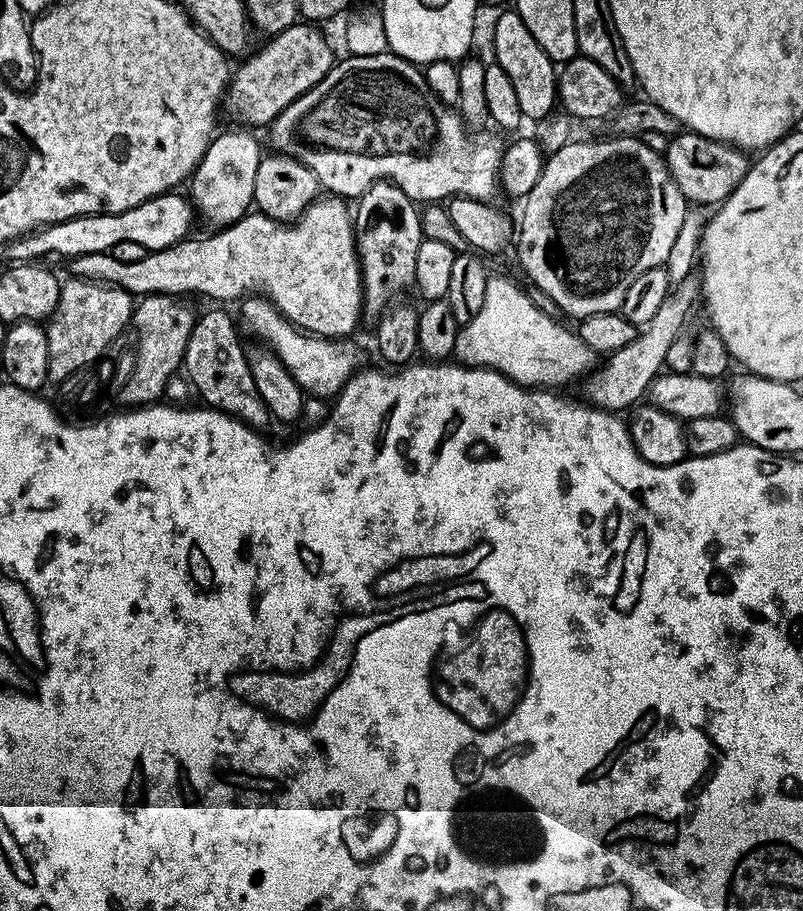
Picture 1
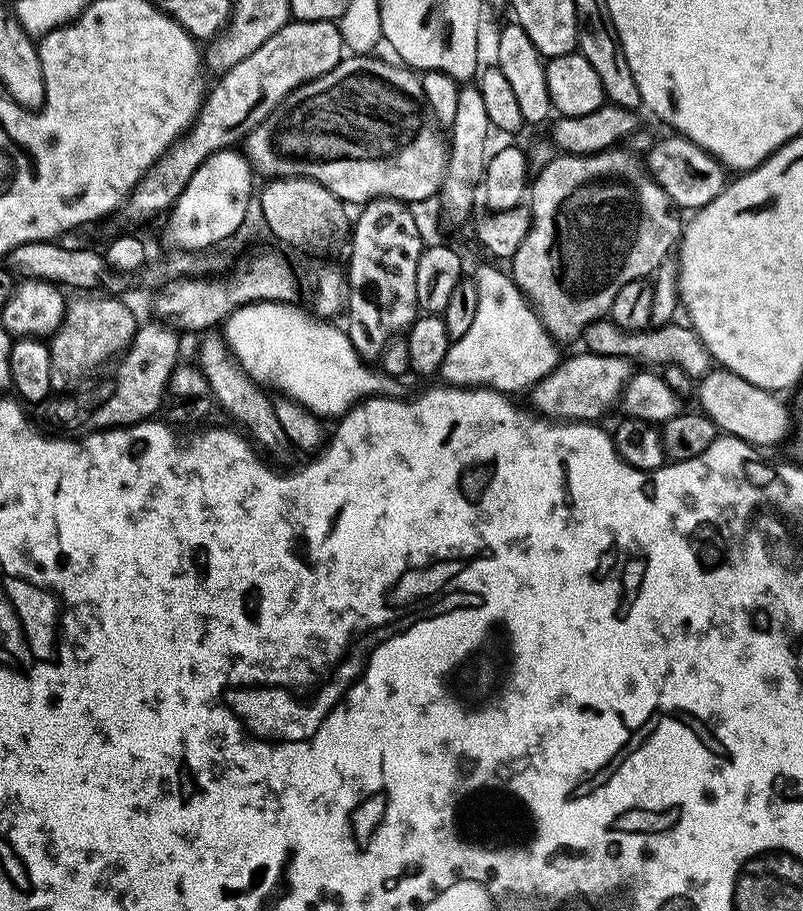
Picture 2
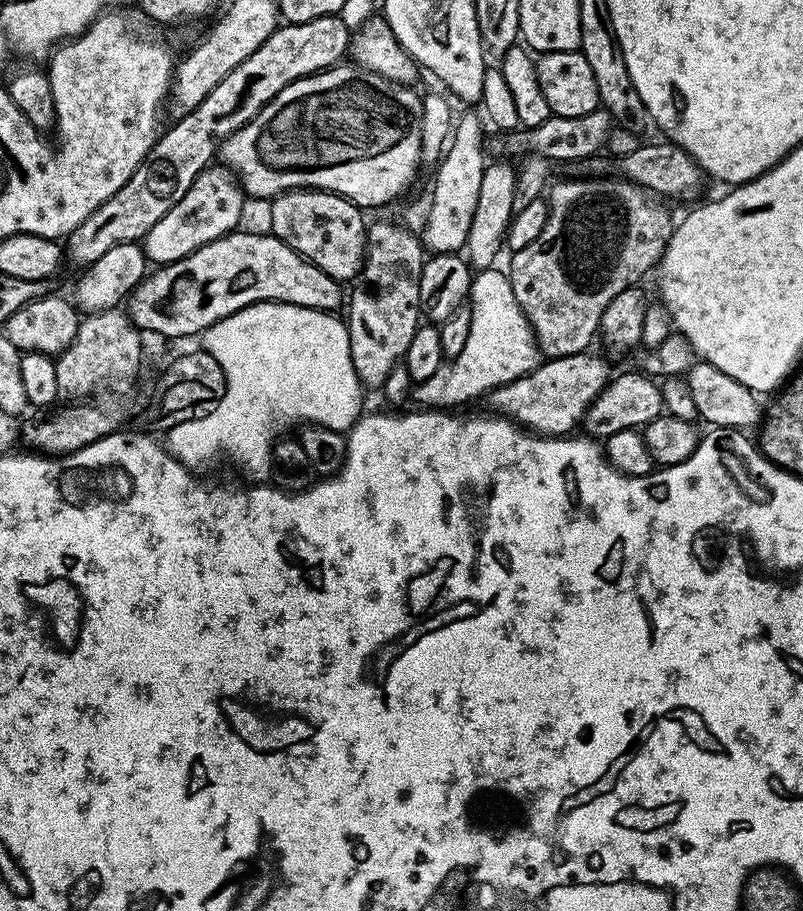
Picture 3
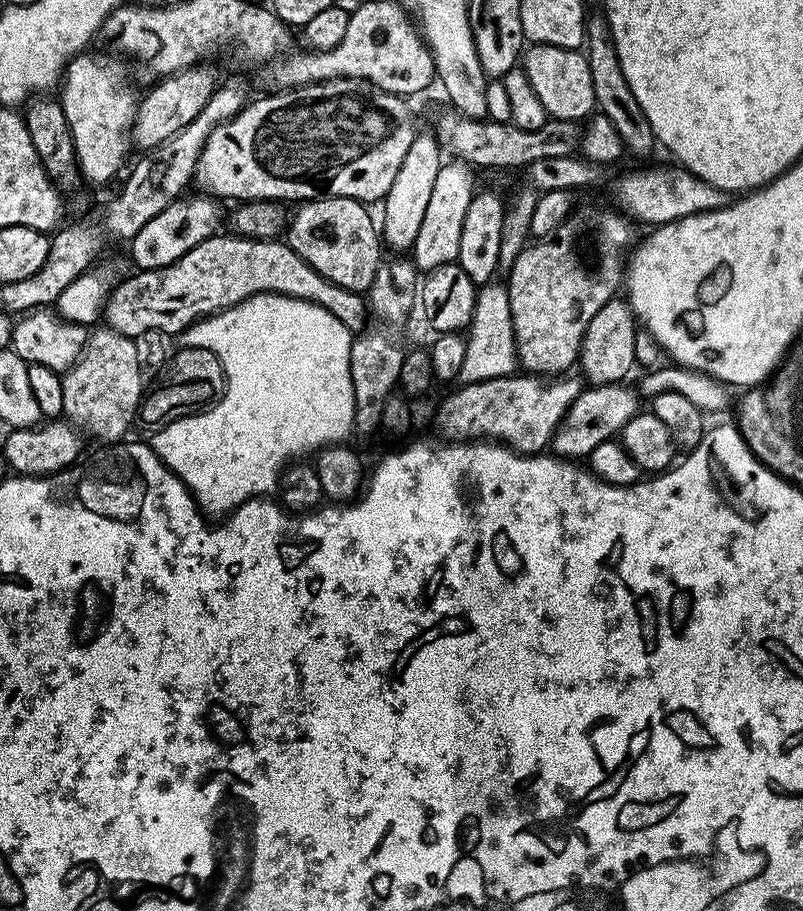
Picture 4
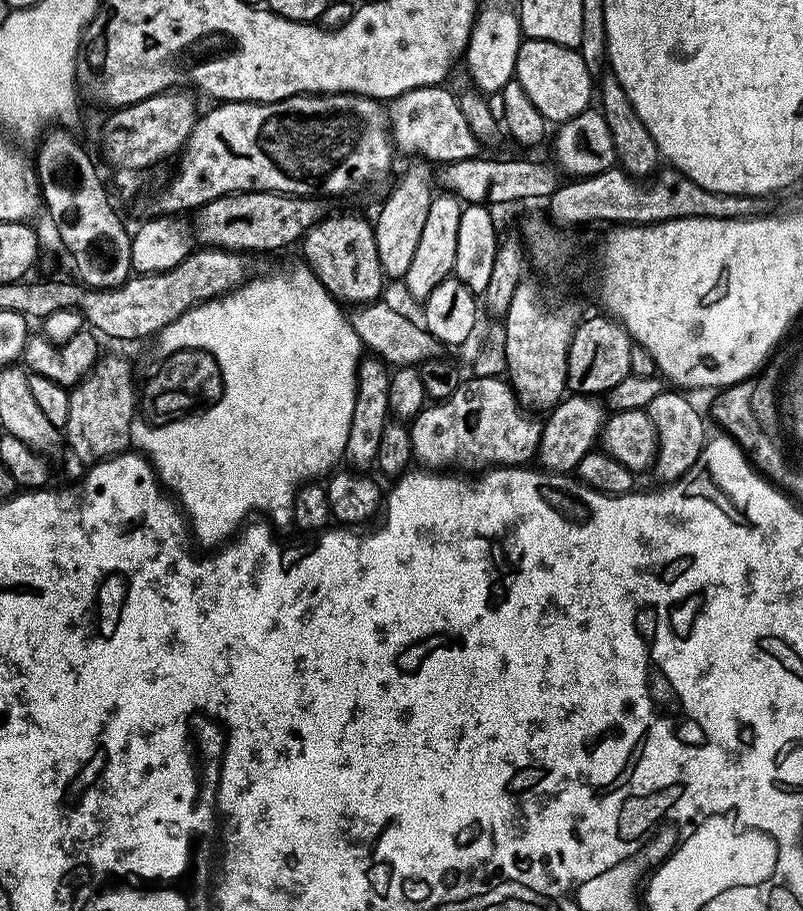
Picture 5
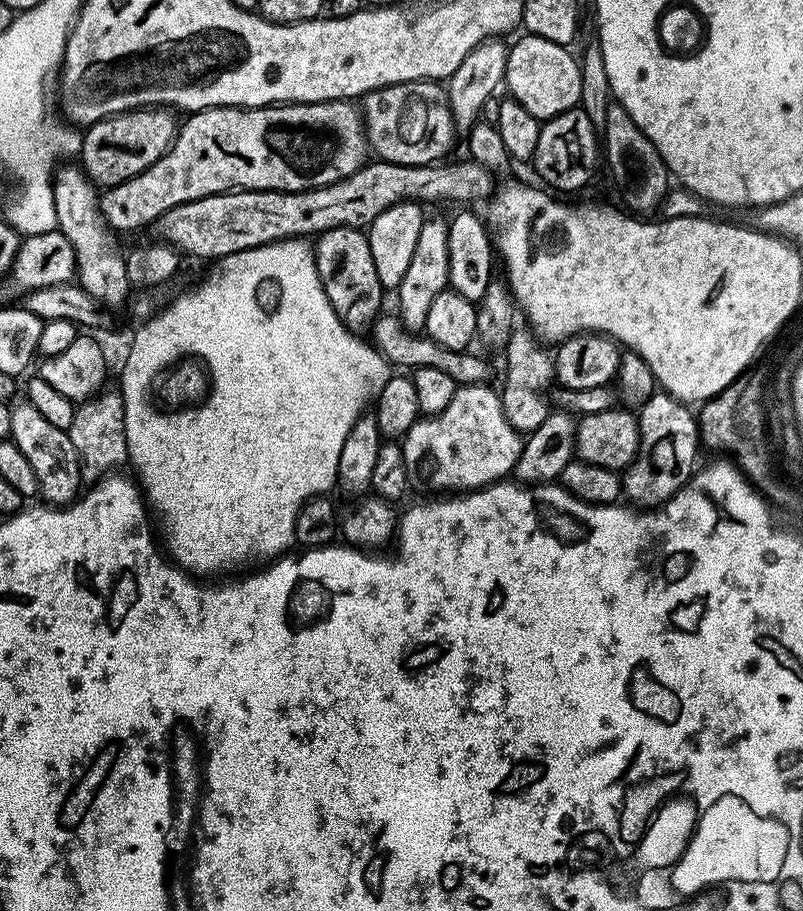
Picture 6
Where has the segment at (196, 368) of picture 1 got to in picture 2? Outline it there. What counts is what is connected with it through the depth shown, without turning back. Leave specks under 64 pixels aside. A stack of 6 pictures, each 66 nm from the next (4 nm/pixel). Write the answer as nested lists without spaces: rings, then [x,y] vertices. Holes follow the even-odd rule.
[[[205,331],[199,337],[199,340],[196,364],[211,388],[213,401],[217,404],[217,407],[219,409],[221,407],[248,430],[247,435],[251,438],[251,441],[257,447],[263,449],[273,467],[281,470],[295,467],[300,458],[299,449],[286,436],[286,432],[274,412],[273,399],[266,396],[267,391],[241,367],[219,331]]]

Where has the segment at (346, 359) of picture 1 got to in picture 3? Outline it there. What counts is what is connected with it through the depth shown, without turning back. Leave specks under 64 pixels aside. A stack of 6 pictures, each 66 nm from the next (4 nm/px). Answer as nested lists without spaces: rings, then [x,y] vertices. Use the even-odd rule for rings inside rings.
[[[262,302],[246,306],[232,316],[214,322],[214,326],[202,334],[202,348],[214,357],[218,366],[222,366],[228,389],[222,402],[218,402],[210,414],[182,422],[166,433],[168,453],[186,467],[200,470],[203,464],[218,459],[225,452],[249,476],[249,481],[264,482],[270,477],[272,448],[278,434],[284,432],[283,428],[291,424],[317,424],[335,432],[347,433],[362,415],[362,385],[351,361],[347,323],[338,317],[330,312],[293,304]]]

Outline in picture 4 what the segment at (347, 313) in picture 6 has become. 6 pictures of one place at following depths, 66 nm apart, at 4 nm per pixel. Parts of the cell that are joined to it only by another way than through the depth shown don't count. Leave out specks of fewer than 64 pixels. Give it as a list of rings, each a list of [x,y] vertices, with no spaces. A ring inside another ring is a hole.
[[[322,196],[318,200],[305,200],[299,205],[296,213],[291,213],[290,223],[286,228],[286,243],[310,265],[315,272],[322,274],[330,282],[342,286],[351,292],[367,293],[378,274],[382,263],[380,248],[382,249],[382,236],[378,231],[378,224],[372,221],[365,205],[354,198],[345,196]]]

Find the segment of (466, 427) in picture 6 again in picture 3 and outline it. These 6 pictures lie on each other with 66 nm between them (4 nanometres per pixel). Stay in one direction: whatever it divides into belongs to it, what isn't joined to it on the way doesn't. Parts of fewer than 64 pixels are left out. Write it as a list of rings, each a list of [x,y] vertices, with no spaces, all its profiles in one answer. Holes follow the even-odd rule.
[[[586,351],[545,359],[533,372],[487,393],[486,401],[492,407],[489,409],[495,415],[541,436],[569,435],[575,429],[572,427],[583,421],[588,407],[596,401],[610,379],[607,362],[592,355],[591,351]]]

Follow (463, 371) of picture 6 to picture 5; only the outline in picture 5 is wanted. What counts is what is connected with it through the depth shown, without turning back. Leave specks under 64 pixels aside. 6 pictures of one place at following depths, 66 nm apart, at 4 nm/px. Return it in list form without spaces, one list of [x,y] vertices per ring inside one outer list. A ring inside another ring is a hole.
[[[381,298],[370,304],[357,304],[351,309],[350,319],[354,326],[354,334],[358,334],[361,345],[373,357],[379,357],[388,366],[410,368],[425,364],[430,358],[445,355],[445,345],[441,344],[434,334],[430,334],[423,323],[403,316],[396,308],[387,304],[387,299]]]

